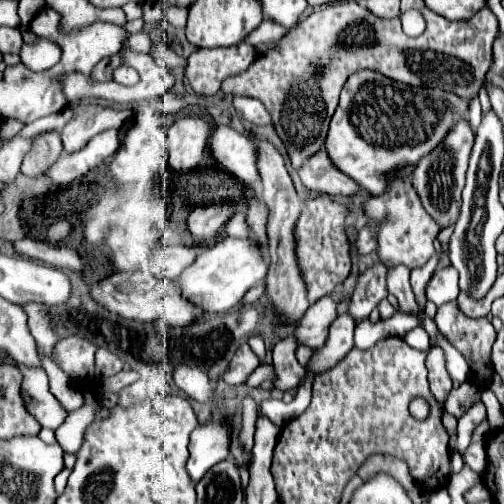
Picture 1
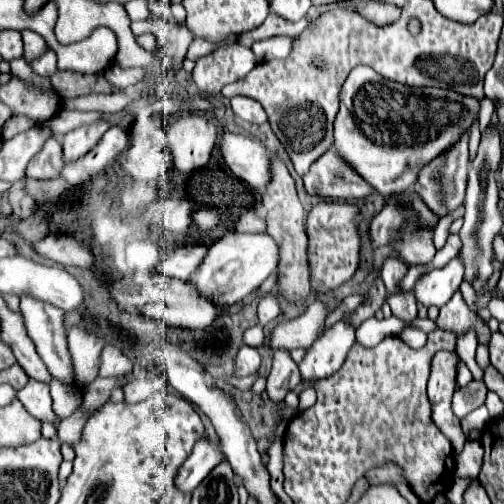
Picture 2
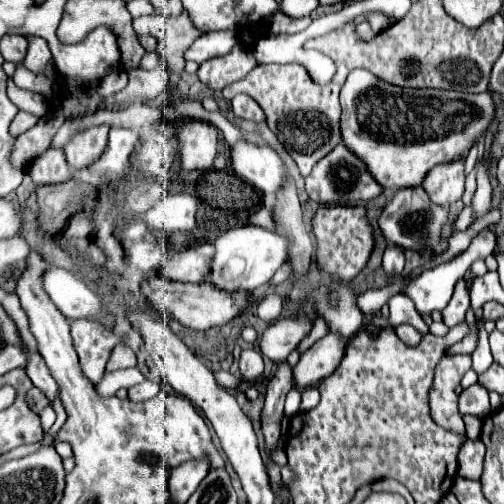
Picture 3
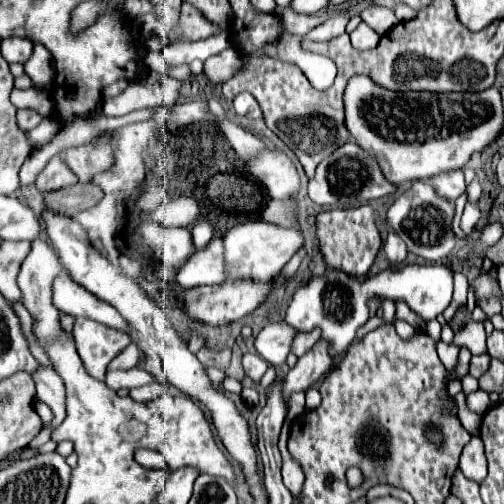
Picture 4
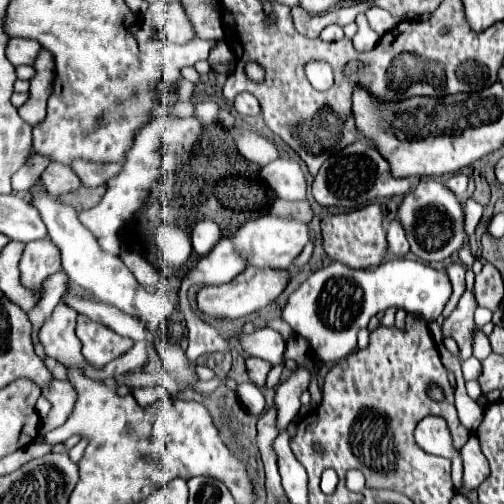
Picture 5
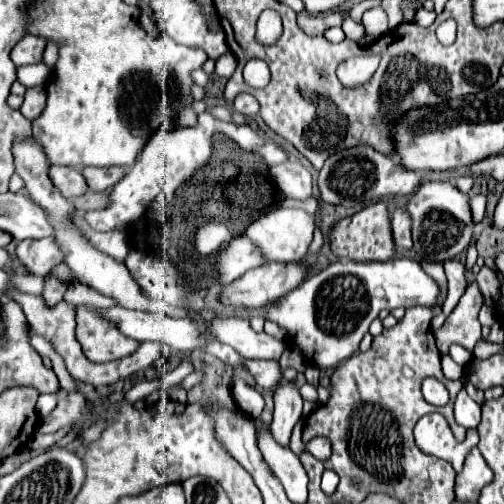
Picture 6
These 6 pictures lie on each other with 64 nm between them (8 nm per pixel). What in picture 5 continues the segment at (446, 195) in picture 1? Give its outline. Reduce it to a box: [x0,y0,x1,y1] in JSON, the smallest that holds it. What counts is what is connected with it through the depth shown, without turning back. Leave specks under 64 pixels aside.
[444,174,468,196]

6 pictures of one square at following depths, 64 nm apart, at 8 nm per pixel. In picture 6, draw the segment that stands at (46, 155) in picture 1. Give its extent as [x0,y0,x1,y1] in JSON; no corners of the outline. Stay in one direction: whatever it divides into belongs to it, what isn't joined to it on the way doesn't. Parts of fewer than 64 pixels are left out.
[50,166,88,200]

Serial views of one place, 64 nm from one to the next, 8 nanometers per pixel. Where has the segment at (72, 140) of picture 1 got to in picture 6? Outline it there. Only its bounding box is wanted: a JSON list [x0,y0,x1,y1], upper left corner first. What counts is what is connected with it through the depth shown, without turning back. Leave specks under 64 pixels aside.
[82,166,126,192]

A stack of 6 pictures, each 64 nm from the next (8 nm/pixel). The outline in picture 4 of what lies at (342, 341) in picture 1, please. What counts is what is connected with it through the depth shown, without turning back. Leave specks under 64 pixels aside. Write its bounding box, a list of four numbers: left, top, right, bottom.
[282,342,332,410]

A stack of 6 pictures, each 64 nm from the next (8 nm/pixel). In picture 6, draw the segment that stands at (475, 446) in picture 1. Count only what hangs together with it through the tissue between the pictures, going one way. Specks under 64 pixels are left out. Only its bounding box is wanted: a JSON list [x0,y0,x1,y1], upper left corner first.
[454,448,494,502]

